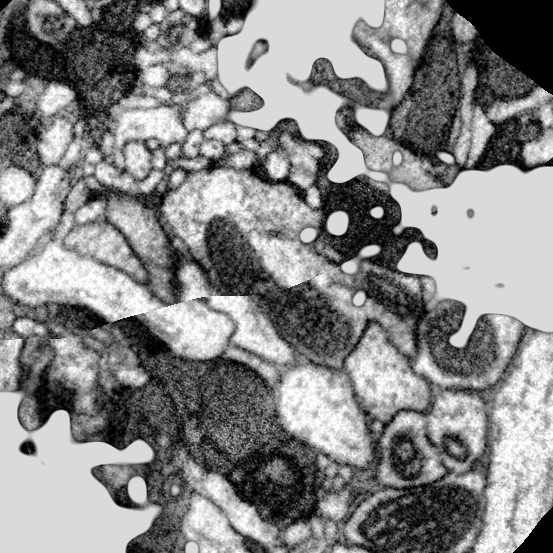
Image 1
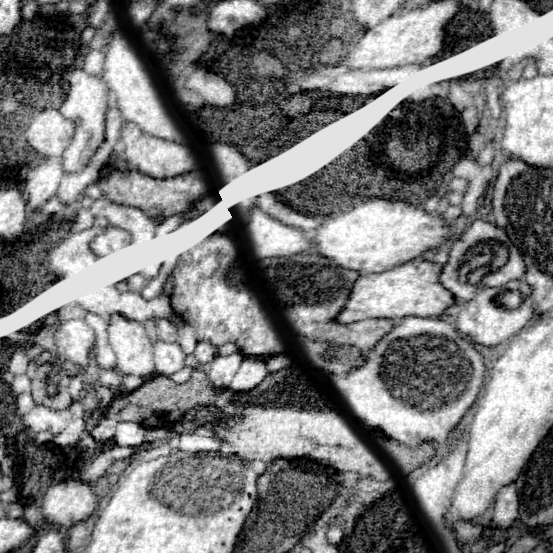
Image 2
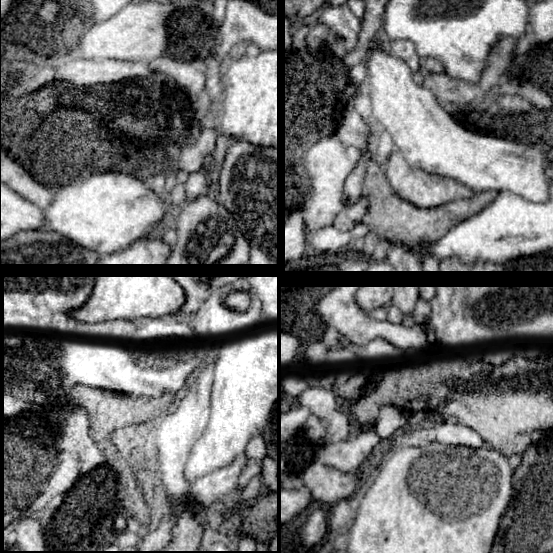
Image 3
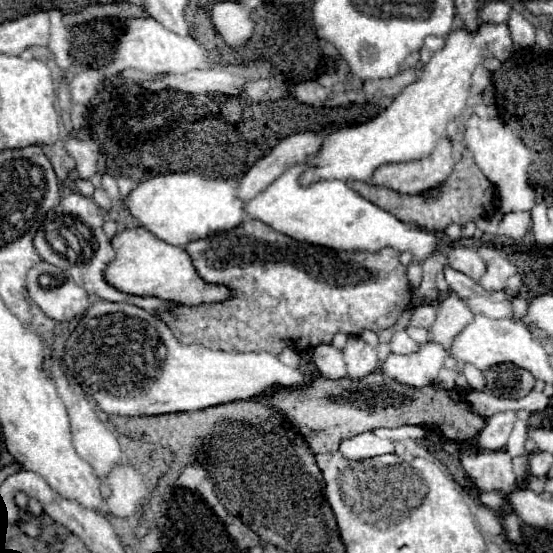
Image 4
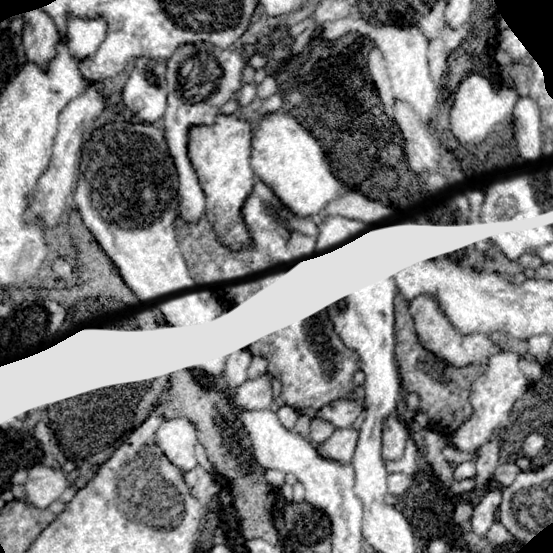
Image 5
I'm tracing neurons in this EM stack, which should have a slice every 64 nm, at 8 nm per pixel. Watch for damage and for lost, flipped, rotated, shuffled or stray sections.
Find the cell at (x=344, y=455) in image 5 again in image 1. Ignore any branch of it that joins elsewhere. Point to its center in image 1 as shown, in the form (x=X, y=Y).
(x=205, y=109)

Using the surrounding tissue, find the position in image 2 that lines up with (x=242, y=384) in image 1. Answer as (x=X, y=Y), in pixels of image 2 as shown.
(x=308, y=197)

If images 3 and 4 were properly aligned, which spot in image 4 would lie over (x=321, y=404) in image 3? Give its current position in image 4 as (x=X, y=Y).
(x=509, y=419)

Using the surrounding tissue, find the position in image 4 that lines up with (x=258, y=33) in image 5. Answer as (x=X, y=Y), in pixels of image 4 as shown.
(x=60, y=165)

